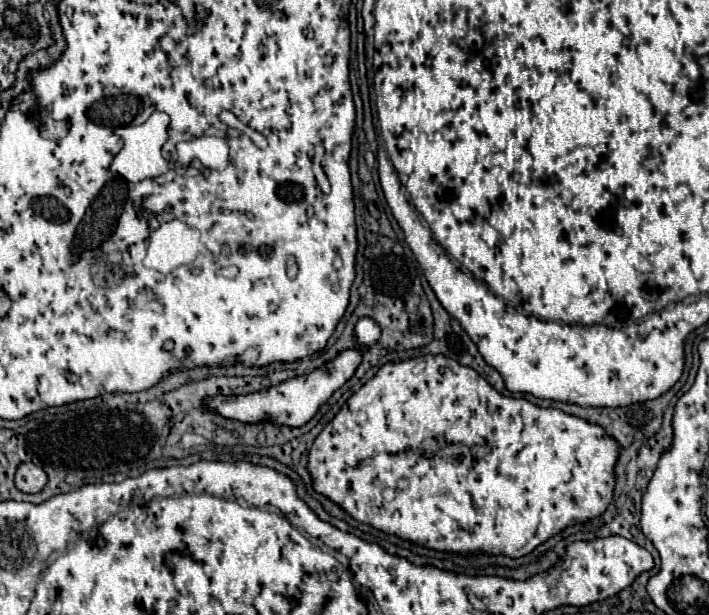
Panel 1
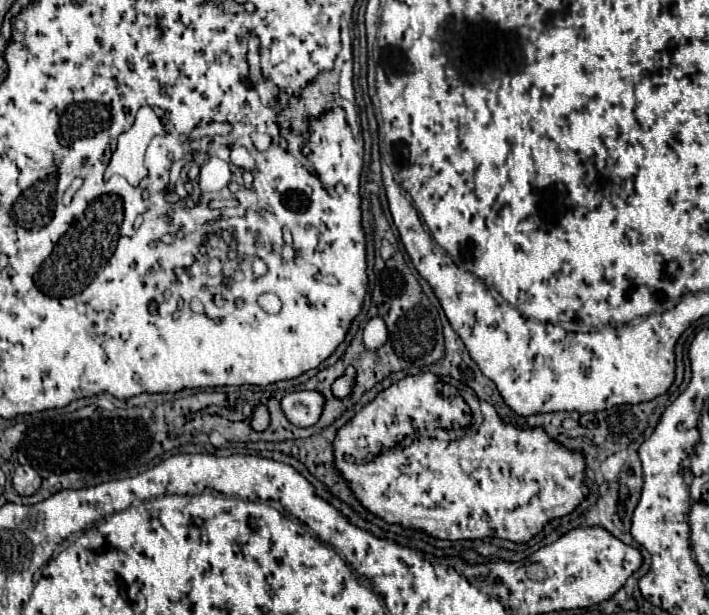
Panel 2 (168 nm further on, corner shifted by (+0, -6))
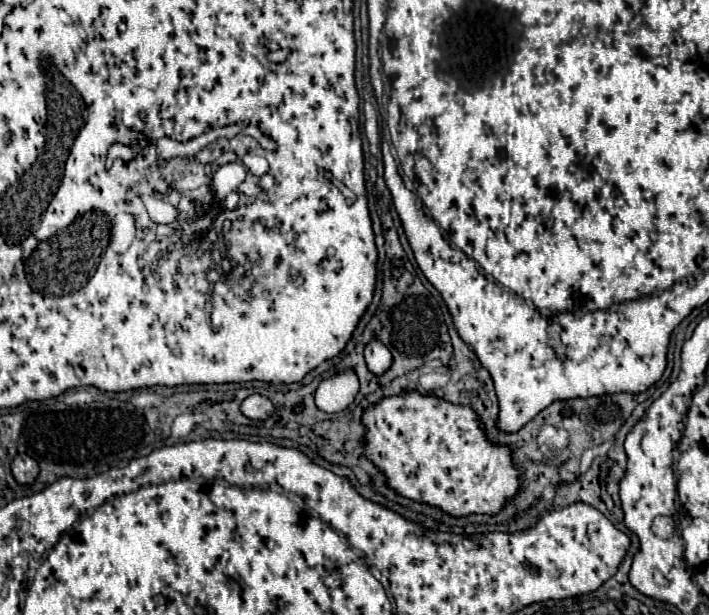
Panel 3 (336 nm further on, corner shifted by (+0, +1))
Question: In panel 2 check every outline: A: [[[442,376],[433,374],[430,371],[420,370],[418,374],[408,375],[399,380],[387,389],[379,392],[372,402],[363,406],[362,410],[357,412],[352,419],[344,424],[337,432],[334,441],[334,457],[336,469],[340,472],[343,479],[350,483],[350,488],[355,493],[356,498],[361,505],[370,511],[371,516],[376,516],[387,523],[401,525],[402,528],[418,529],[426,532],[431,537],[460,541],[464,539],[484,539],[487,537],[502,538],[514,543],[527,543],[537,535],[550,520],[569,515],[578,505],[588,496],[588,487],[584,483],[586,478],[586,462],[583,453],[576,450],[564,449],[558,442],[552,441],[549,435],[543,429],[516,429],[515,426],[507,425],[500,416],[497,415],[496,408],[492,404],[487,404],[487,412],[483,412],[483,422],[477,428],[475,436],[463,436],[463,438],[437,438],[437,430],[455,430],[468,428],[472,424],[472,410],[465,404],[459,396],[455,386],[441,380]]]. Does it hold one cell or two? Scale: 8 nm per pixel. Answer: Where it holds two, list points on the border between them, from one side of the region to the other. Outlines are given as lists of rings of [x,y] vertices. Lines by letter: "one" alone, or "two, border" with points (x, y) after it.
A: one

